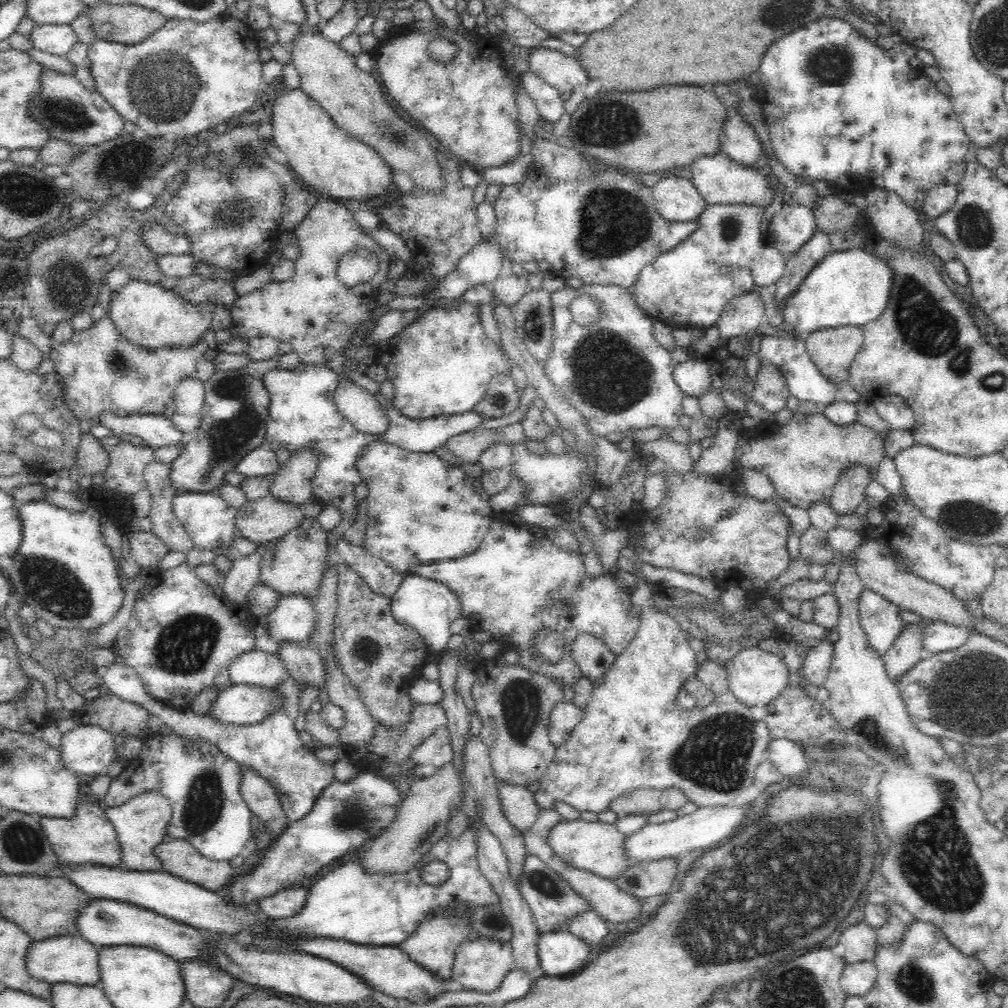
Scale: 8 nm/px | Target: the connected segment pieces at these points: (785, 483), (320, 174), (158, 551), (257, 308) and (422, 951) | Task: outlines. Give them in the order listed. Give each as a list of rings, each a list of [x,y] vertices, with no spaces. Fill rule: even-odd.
[[[823,412],[804,416],[805,419],[798,417],[792,418],[785,425],[774,426],[772,430],[760,432],[756,436],[742,436],[736,445],[734,452],[734,463],[742,466],[742,469],[756,470],[765,474],[775,488],[775,494],[786,499],[792,506],[806,509],[814,503],[829,504],[831,490],[840,476],[840,472],[852,464],[863,464],[867,466],[871,473],[877,477],[876,468],[884,458],[884,447],[882,447],[883,433],[868,428],[858,421],[847,425],[835,425],[828,421]]]
[[[300,88],[284,90],[279,93],[272,104],[272,132],[269,133],[273,144],[286,155],[288,166],[295,170],[295,174],[310,185],[318,193],[324,193],[335,198],[364,200],[376,198],[392,190],[395,185],[392,178],[395,170],[378,154],[378,151],[359,142],[347,132],[342,131],[332,121],[332,118],[322,109],[319,102],[305,94]]]
[[[130,531],[127,542],[131,556],[142,569],[156,567],[169,552],[151,532]]]
[[[318,199],[303,218],[297,243],[301,253],[295,261],[295,273],[286,282],[270,282],[262,288],[239,295],[231,306],[232,332],[238,337],[272,337],[291,344],[292,350],[304,364],[329,366],[338,374],[355,370],[356,363],[342,358],[339,352],[350,346],[352,334],[365,320],[373,318],[374,304],[378,302],[378,284],[386,280],[391,255],[354,221],[345,206]],[[364,248],[376,255],[376,274],[356,286],[346,286],[338,280],[340,258],[349,250]]]
[[[448,904],[442,910],[428,912],[418,924],[416,930],[404,938],[398,946],[418,964],[431,970],[436,976],[449,980],[452,976],[454,952],[464,941],[478,937],[492,937],[508,942],[513,937],[513,926],[508,917],[502,912],[500,904]]]

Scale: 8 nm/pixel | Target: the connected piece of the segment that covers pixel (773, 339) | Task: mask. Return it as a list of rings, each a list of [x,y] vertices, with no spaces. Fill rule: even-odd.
[[[761,335],[760,347],[757,355],[760,360],[760,367],[776,367],[784,375],[784,381],[788,385],[790,396],[798,402],[814,402],[823,407],[834,402],[834,394],[838,388],[834,383],[824,377],[818,367],[809,358],[805,340],[798,337],[779,338],[778,336]]]

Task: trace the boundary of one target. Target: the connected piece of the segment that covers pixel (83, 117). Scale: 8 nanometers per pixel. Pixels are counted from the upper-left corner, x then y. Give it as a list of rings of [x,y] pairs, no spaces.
[[[47,68],[41,73],[41,92],[30,96],[26,106],[41,130],[48,131],[48,138],[83,148],[116,138],[125,123],[96,90],[83,86],[74,75]]]

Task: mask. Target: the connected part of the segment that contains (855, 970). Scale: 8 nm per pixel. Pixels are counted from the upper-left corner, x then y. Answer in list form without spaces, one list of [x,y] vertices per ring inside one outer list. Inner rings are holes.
[[[873,960],[847,964],[839,981],[848,996],[862,996],[874,988],[877,972]]]

